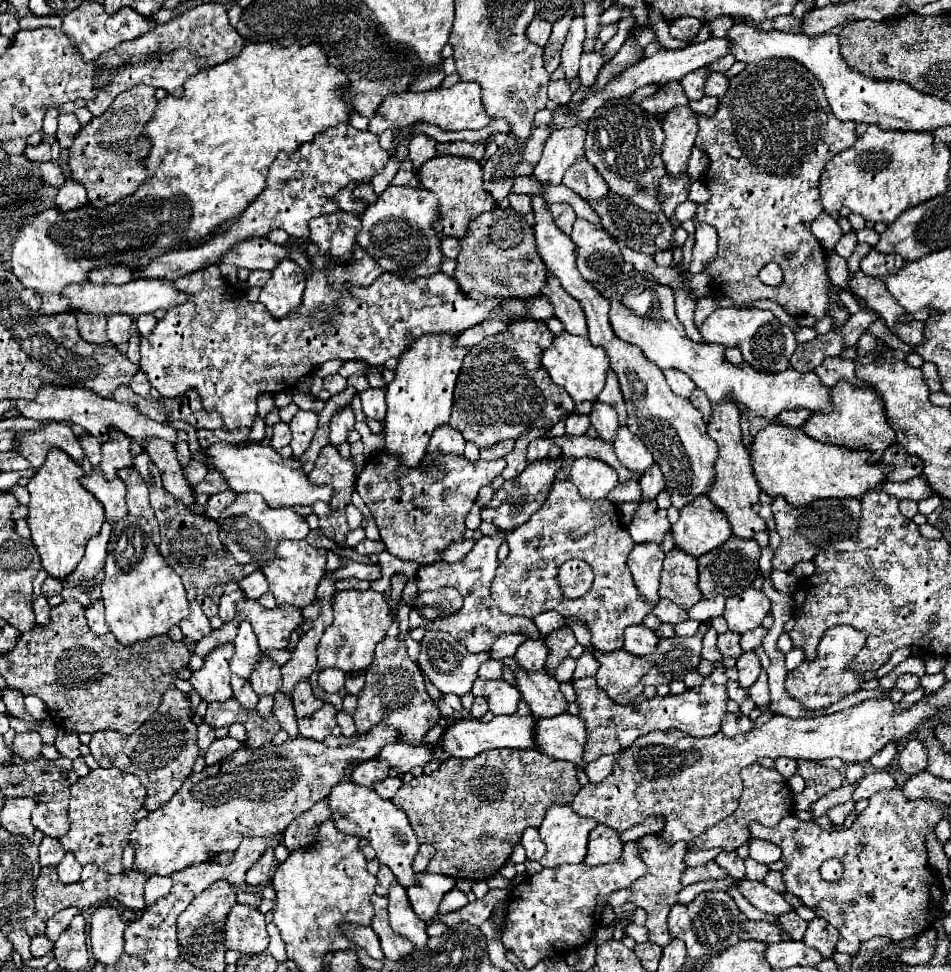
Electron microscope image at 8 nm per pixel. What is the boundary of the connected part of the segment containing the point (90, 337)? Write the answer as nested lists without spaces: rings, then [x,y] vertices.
[[[78,315],[78,331],[84,341],[90,341],[96,345],[110,345],[110,339],[106,337],[106,319],[102,317]]]

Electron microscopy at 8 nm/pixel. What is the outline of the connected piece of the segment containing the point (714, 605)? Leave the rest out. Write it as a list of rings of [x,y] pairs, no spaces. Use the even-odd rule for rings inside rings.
[[[730,537],[726,543],[722,543],[720,547],[716,547],[714,551],[702,555],[698,559],[698,571],[700,571],[700,591],[704,593],[704,601],[700,601],[698,605],[694,605],[688,611],[688,619],[704,623],[710,617],[720,617],[724,611],[724,601],[736,593],[740,593],[742,589],[750,587],[754,583],[754,579],[760,575],[758,569],[758,559],[760,559],[760,545],[756,541],[742,541],[738,537]]]

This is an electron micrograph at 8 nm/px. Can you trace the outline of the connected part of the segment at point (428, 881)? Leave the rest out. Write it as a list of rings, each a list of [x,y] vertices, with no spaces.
[[[418,873],[418,885],[408,887],[408,899],[412,903],[414,913],[430,921],[438,913],[438,905],[442,897],[456,885],[456,879],[442,877],[438,873]]]

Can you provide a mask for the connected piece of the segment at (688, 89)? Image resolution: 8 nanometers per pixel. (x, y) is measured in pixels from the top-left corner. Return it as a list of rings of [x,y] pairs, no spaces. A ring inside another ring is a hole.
[[[706,67],[702,69],[696,69],[696,71],[690,71],[682,81],[682,89],[684,89],[684,95],[688,97],[688,101],[700,101],[702,95],[704,95],[704,81],[706,77],[710,75],[710,71]]]

